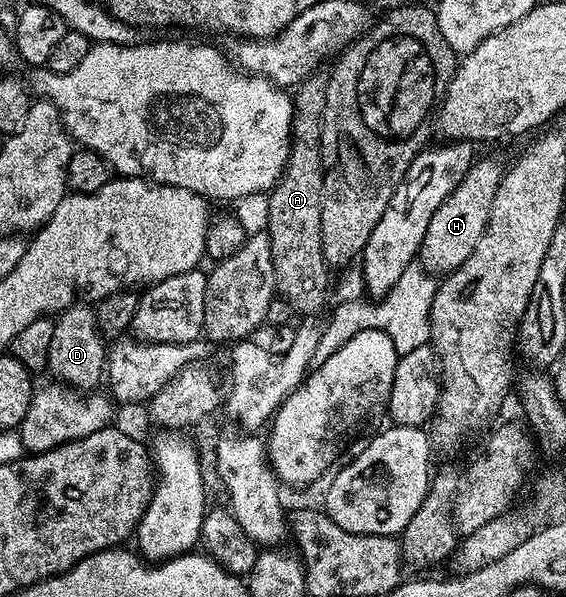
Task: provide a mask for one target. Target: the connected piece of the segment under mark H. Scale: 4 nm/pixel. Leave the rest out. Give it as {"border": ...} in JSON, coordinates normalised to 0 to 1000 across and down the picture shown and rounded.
{"border":[[[836,268],[827,290],[807,307],[795,328],[777,342],[774,353],[767,353],[739,425],[740,442],[756,457],[790,461],[834,425],[860,377],[860,363],[866,360],[885,295],[887,278],[883,280],[880,271]]]}

